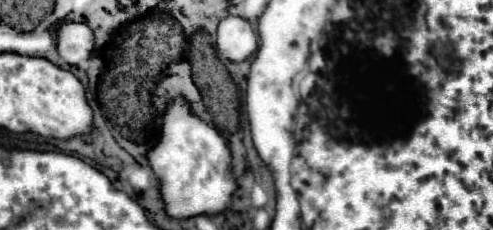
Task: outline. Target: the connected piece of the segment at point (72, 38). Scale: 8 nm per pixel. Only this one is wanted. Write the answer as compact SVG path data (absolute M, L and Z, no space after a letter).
M63 22L57 28L57 52L67 64L87 60L93 50L93 32L87 24Z

